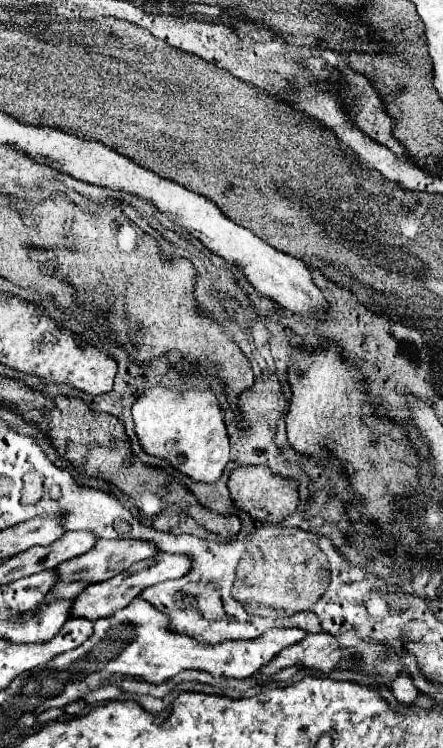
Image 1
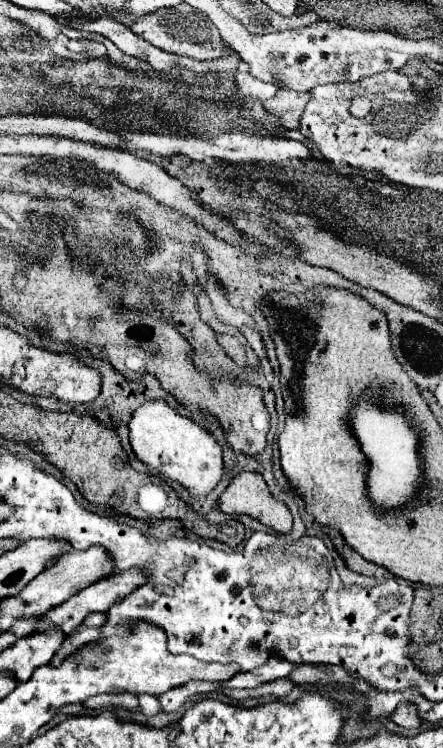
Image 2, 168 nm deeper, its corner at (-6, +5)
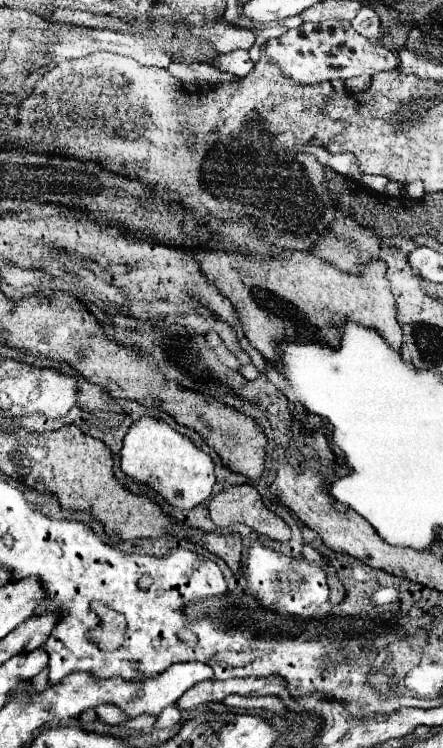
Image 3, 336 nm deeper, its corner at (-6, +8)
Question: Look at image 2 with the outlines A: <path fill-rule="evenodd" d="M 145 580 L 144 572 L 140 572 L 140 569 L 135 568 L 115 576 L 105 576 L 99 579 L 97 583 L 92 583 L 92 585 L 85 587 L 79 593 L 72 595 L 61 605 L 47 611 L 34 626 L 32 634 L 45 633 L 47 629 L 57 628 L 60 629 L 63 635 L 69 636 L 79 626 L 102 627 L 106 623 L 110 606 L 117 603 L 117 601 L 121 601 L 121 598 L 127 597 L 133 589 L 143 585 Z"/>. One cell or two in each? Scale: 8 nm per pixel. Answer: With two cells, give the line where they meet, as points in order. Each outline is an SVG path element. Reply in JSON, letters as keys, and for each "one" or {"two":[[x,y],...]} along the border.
{"A":{"two":[[106,613],[104,611],[91,612],[81,621],[81,625]]}}

